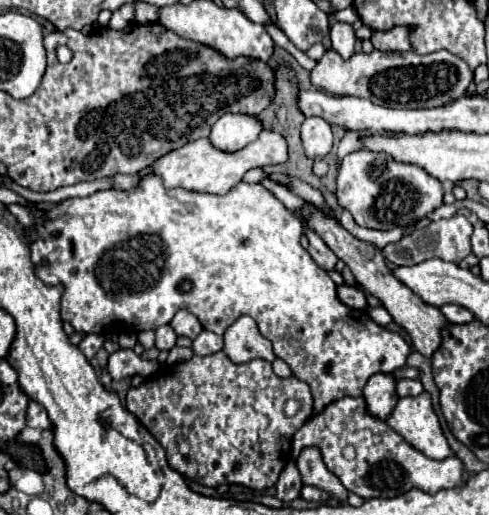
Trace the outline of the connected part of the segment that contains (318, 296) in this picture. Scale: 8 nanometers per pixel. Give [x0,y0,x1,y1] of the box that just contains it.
[28,177,412,415]

